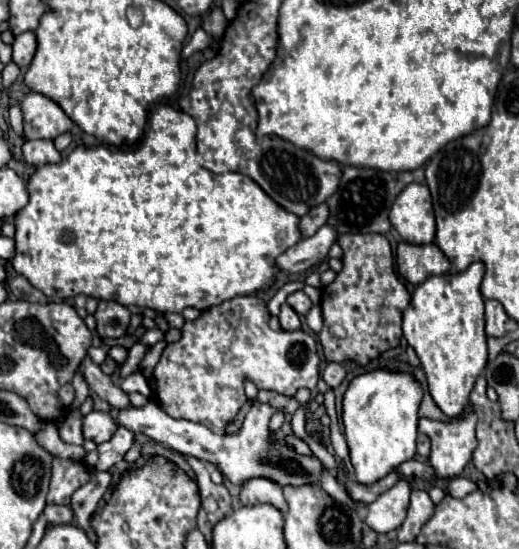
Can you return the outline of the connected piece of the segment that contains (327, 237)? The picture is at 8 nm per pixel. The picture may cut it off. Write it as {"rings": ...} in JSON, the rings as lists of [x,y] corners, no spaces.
{"rings":[[[325,224],[323,228],[319,228],[315,232],[315,236],[303,238],[301,242],[297,242],[289,250],[285,250],[275,260],[275,266],[279,272],[287,272],[287,274],[307,272],[313,266],[317,266],[321,260],[327,258],[327,252],[335,240],[337,240],[335,232],[331,232],[331,228],[327,228],[327,224]]]}

